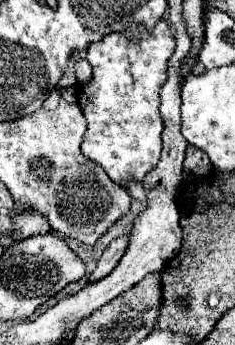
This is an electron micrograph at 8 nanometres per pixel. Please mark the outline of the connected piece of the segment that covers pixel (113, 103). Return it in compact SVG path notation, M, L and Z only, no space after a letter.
M161 19L149 33L141 25L133 25L129 33L109 33L109 37L87 47L93 75L87 83L77 85L77 103L87 119L81 153L101 165L121 187L125 187L129 177L143 181L145 173L159 161L163 131L159 91L165 85L169 55L173 55L173 35L167 19Z

